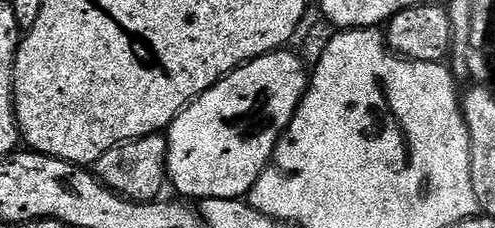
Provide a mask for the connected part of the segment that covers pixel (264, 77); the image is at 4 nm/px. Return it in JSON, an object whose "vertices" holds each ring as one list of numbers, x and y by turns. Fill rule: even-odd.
{"vertices":[[290,50,269,52,267,56,257,56,248,64,230,72,218,83,212,85,202,96,182,109,182,113,170,123,165,133,166,174,169,183,182,196,195,196,201,202,208,198,245,197,254,188,274,155,278,139,286,133,296,110,308,87,308,69,301,58]]}

